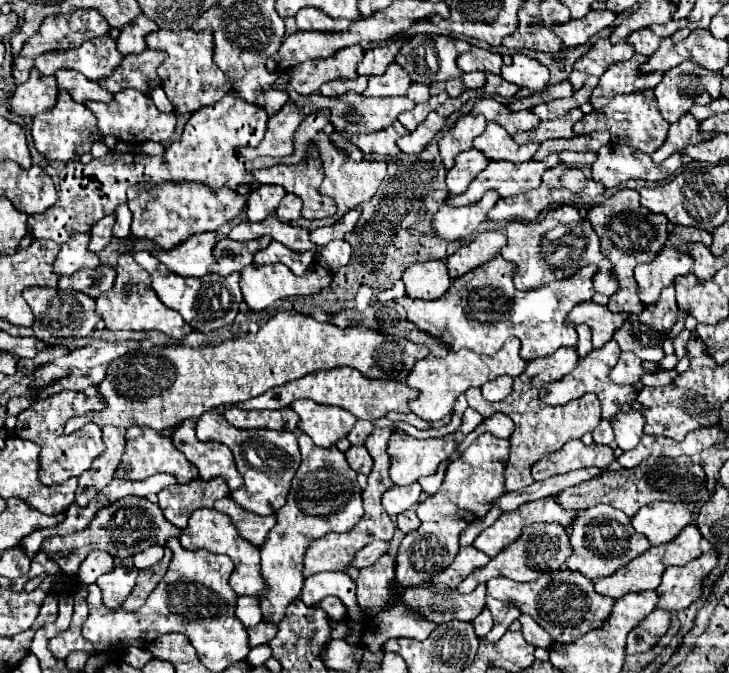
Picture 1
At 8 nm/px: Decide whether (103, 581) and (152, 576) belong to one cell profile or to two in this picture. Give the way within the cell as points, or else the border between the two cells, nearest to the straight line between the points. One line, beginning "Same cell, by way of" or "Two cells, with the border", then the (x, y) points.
Two cells, with the border (122, 608), (124, 602), (130, 597), (132, 590), (135, 588), (136, 580), (138, 579), (138, 574), (140, 573), (140, 571)

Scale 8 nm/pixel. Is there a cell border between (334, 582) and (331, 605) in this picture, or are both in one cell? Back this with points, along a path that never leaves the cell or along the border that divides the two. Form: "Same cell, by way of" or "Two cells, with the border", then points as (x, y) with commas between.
Two cells, with the border (315, 606), (317, 603), (325, 599), (325, 597), (339, 597), (339, 599), (343, 602), (343, 605), (346, 605), (347, 607), (348, 616)

